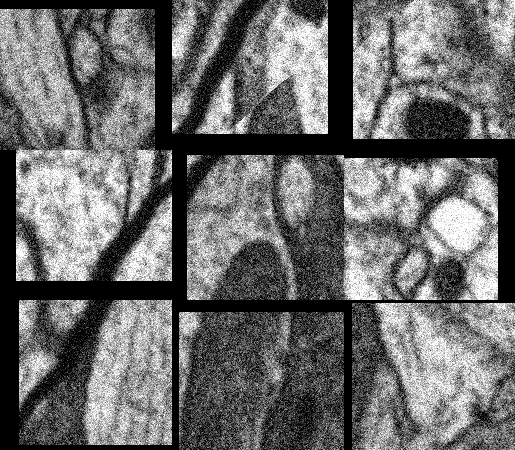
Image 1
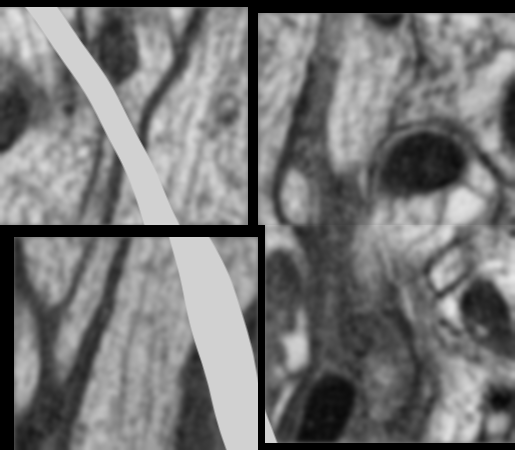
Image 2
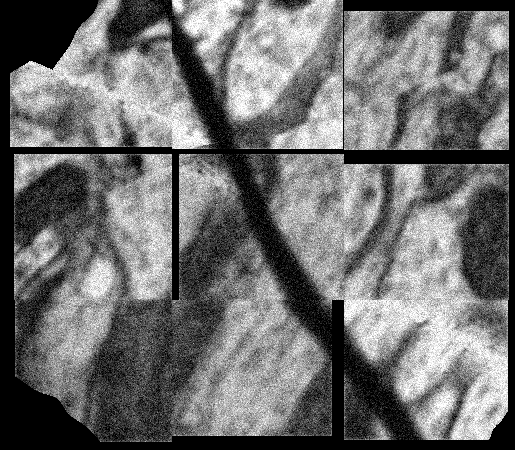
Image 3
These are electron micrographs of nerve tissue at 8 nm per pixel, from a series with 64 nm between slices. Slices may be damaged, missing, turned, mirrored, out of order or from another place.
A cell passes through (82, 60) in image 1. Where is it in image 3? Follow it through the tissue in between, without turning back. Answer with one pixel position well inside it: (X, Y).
(496, 139)

